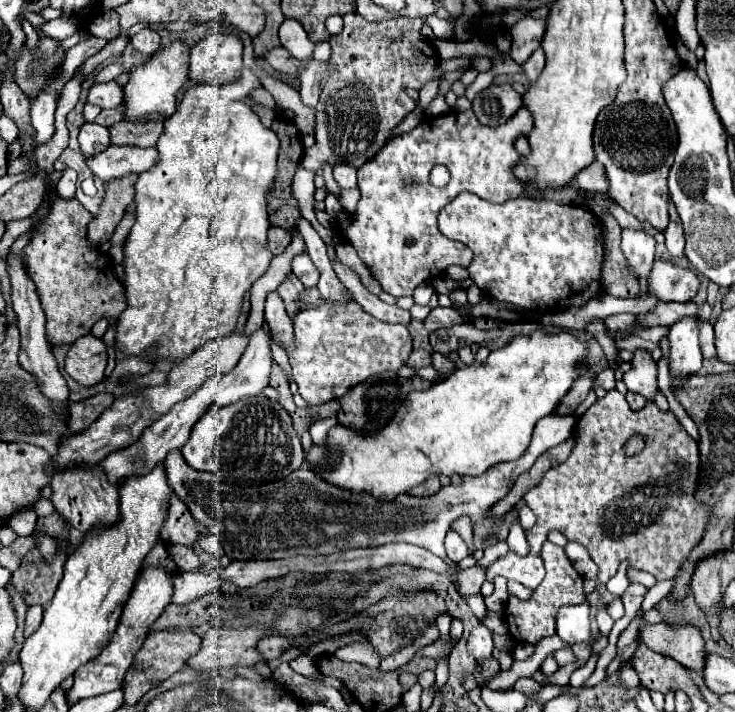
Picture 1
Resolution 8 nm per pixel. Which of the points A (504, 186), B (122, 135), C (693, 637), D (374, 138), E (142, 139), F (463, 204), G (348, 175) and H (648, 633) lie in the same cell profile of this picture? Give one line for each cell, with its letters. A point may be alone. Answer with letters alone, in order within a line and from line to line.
A
B E
C H
D
F
G

